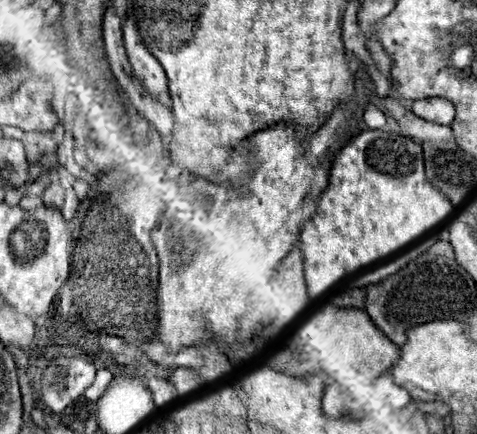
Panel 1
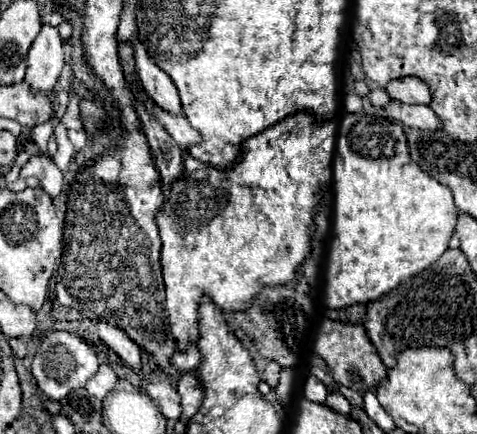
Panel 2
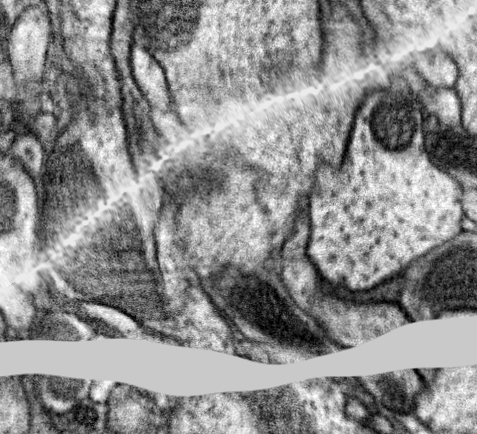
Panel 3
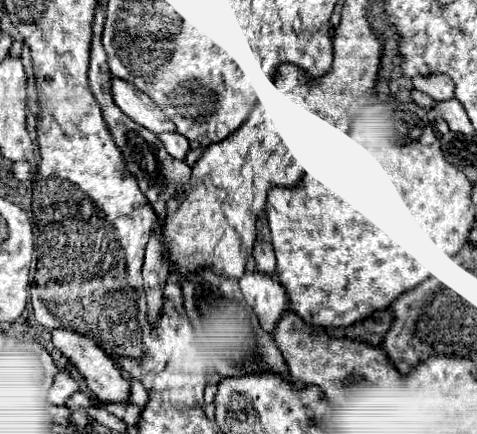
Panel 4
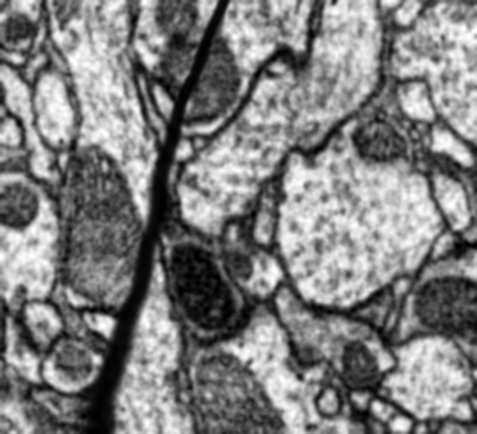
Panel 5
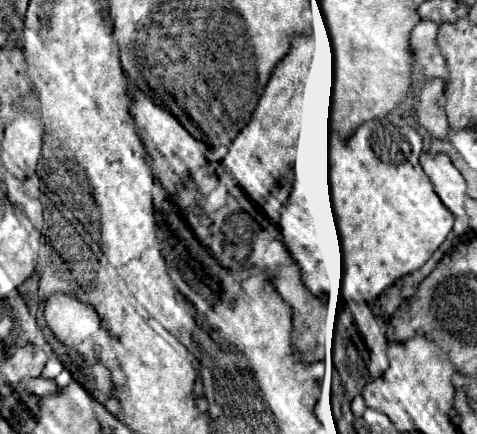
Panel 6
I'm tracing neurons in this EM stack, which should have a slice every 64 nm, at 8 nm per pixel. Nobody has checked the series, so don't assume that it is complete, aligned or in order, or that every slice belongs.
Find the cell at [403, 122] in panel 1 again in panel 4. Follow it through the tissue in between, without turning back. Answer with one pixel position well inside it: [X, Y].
[453, 112]

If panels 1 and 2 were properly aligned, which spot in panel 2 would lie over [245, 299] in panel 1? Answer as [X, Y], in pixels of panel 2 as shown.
[253, 283]

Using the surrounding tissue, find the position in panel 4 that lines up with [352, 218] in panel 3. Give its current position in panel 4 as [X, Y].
[320, 247]

